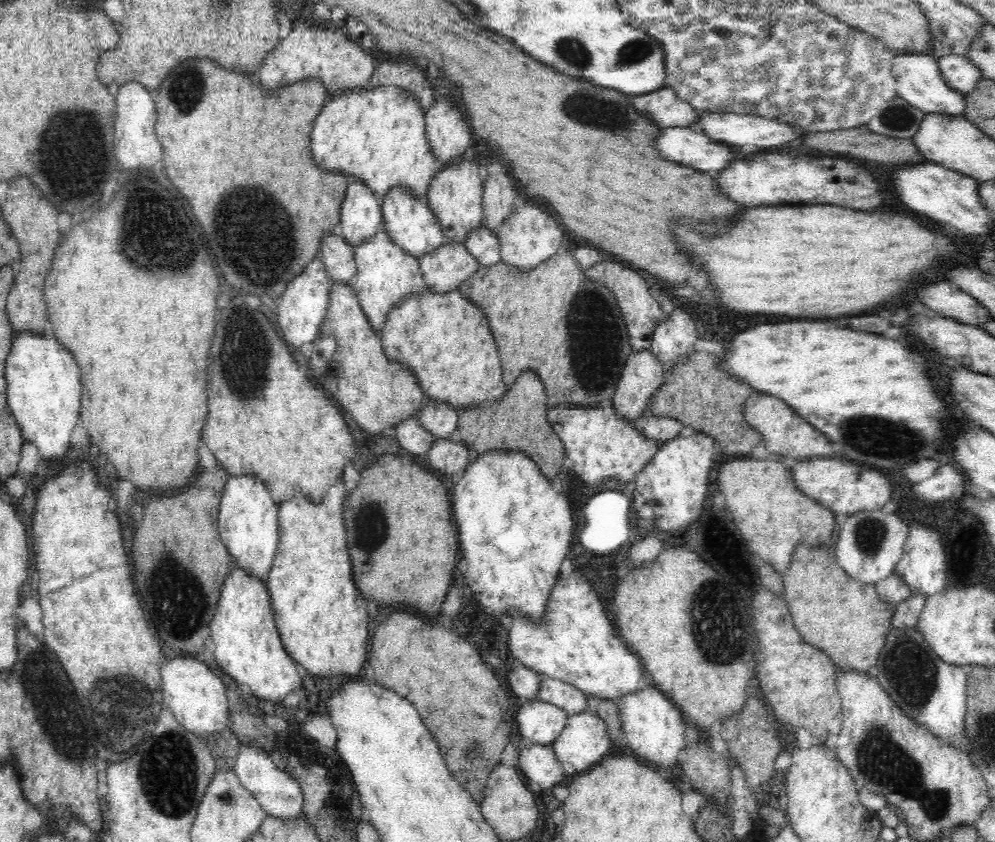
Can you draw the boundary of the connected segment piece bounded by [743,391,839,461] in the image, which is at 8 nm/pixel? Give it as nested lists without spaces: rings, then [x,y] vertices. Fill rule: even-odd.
[[[754,392],[747,399],[743,408],[745,421],[750,428],[761,434],[766,450],[772,455],[793,460],[810,460],[810,457],[827,457],[837,454],[839,449],[828,437],[824,436],[813,425],[808,424],[793,411],[784,401],[777,397]]]

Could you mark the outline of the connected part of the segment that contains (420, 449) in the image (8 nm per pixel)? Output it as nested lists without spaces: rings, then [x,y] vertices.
[[[409,418],[395,428],[395,437],[400,442],[402,450],[407,454],[424,458],[433,445],[434,437],[418,423],[417,418]]]

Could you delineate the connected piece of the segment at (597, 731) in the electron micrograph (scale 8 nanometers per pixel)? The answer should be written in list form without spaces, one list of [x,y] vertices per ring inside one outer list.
[[[582,711],[568,716],[566,726],[553,742],[552,748],[564,774],[569,777],[588,771],[589,768],[598,764],[610,751],[610,744],[609,732],[606,731],[606,725],[601,717],[594,712]]]

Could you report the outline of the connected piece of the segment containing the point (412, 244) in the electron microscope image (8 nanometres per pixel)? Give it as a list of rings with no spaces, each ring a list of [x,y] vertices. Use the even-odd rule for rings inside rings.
[[[395,186],[390,189],[383,197],[381,205],[381,215],[383,228],[392,237],[394,244],[409,253],[416,259],[422,258],[422,255],[437,249],[444,242],[446,237],[442,234],[442,229],[437,221],[437,216],[430,211],[425,200],[420,200],[413,196],[405,186]]]

